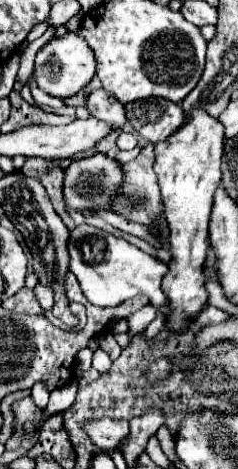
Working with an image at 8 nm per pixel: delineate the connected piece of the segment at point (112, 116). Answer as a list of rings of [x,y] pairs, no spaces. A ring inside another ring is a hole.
[[[94,90],[88,94],[88,110],[94,118],[114,126],[114,128],[120,128],[124,122],[126,122],[126,112],[124,112],[124,106],[112,96],[108,94],[106,90]]]

